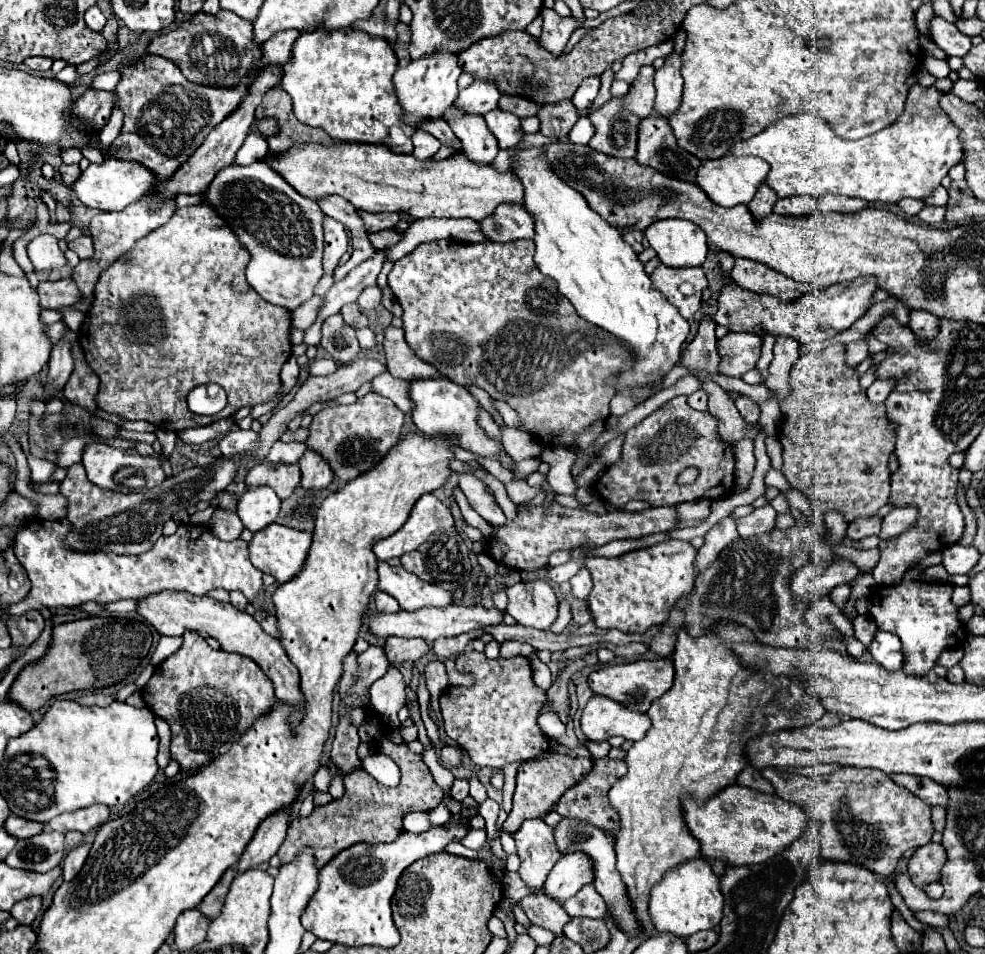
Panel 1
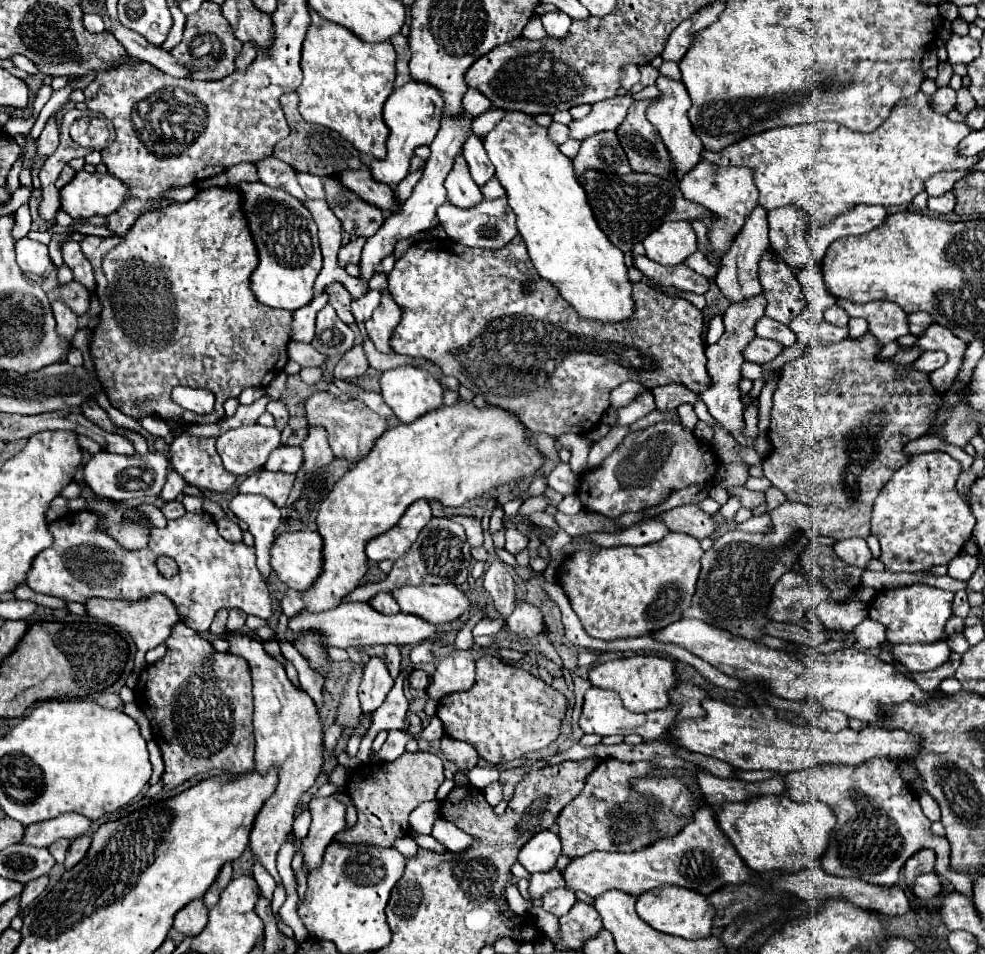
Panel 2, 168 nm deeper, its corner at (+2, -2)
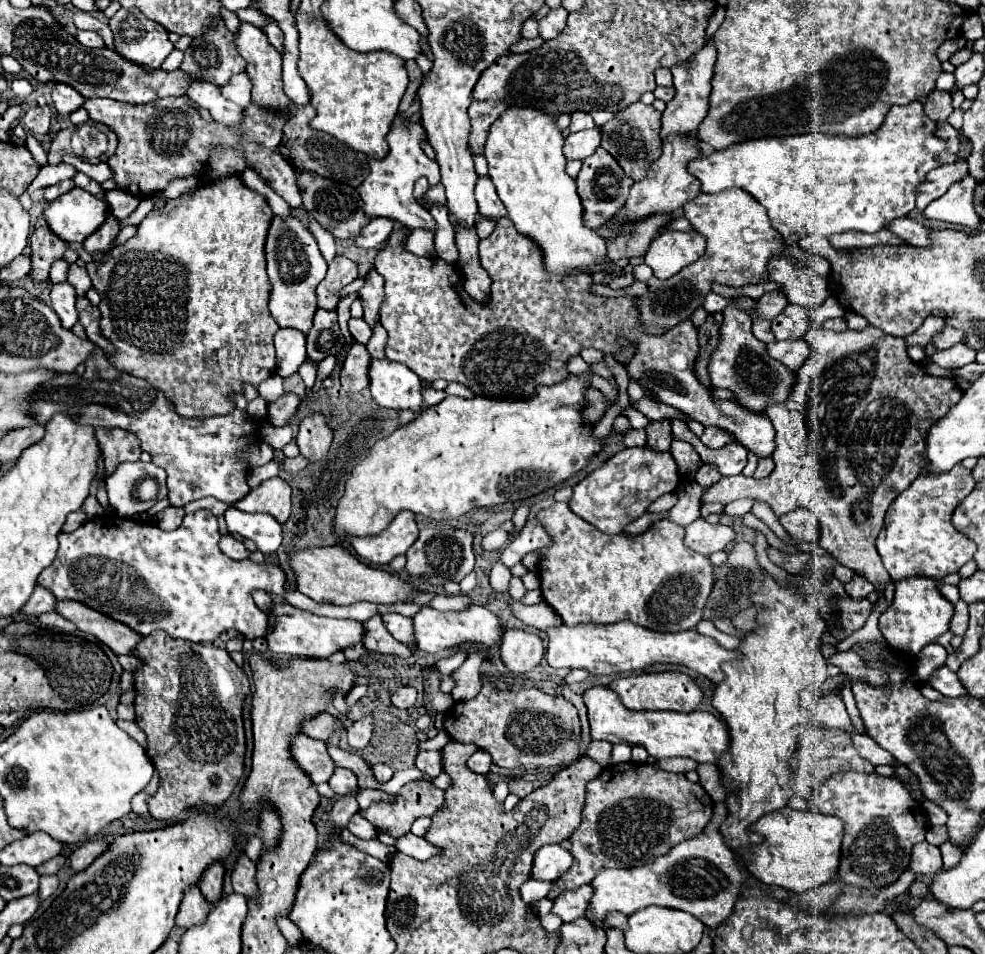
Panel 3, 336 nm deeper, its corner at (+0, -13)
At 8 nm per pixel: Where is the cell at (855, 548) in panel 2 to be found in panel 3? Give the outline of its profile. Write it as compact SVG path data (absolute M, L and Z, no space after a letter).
M855 575L853 581L845 585L845 591L847 591L847 595L853 597L853 599L865 599L865 597L873 591L873 587L871 587L871 583L869 583L867 579Z

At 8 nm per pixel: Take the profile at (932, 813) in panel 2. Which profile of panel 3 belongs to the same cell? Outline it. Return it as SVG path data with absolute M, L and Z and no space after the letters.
M925 801L923 807L925 807L925 811L927 811L927 819L929 819L931 825L945 825L945 823L947 823L947 815L945 815L945 811L943 811L941 807L937 807L937 805L931 803L931 801Z

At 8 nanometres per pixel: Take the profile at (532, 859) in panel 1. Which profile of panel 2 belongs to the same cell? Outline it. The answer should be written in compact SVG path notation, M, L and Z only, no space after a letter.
M543 830L525 844L525 848L519 852L519 862L529 874L549 872L555 868L559 854L561 854L559 836L551 830Z

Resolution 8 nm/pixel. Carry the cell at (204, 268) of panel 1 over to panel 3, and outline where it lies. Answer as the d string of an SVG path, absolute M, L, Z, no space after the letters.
M227 175L227 177L221 177L219 181L215 181L211 185L189 189L181 197L165 201L165 205L161 209L153 209L141 221L135 237L127 239L123 245L113 247L109 253L103 255L101 261L87 263L87 273L93 281L93 287L101 295L101 303L99 303L101 321L99 323L101 323L103 335L117 349L115 355L109 357L109 361L117 369L127 371L135 377L143 377L143 379L151 381L155 387L159 387L161 391L165 391L167 399L171 403L175 403L177 413L183 415L183 417L201 419L201 417L211 417L211 415L225 415L235 407L235 403L229 399L231 393L243 393L243 383L251 383L251 385L257 387L261 381L265 381L275 371L273 335L277 333L279 325L273 321L269 307L267 307L271 287L269 287L269 277L267 277L267 271L265 271L265 235L269 231L269 223L273 221L273 217L275 215L273 215L267 199L263 195L249 189L241 181L239 175Z

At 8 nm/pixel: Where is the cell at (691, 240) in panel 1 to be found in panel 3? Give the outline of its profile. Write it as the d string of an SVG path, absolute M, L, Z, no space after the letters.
M663 231L651 241L645 253L645 263L653 269L657 279L669 279L697 261L703 253L705 237L699 231Z

